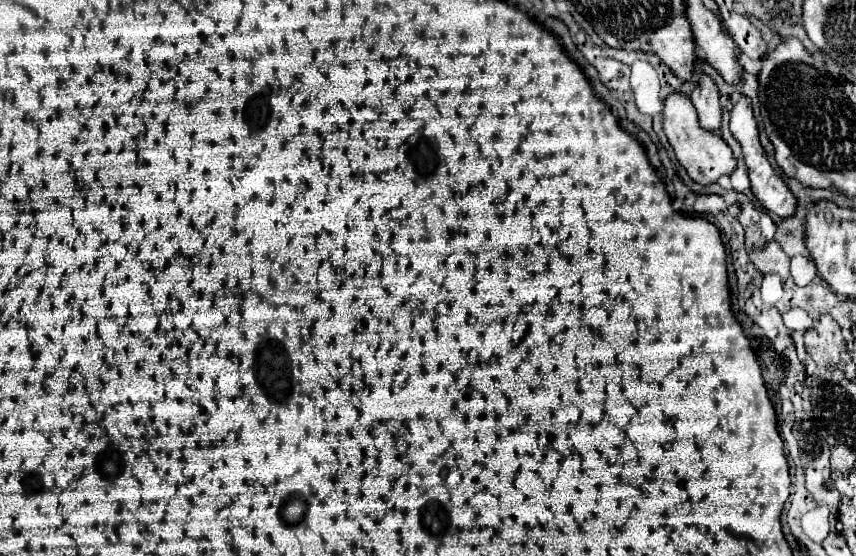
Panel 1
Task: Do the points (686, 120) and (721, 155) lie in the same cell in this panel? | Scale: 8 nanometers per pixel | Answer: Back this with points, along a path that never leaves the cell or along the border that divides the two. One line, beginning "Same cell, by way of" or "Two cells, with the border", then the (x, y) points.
Same cell, by way of (700, 141)

